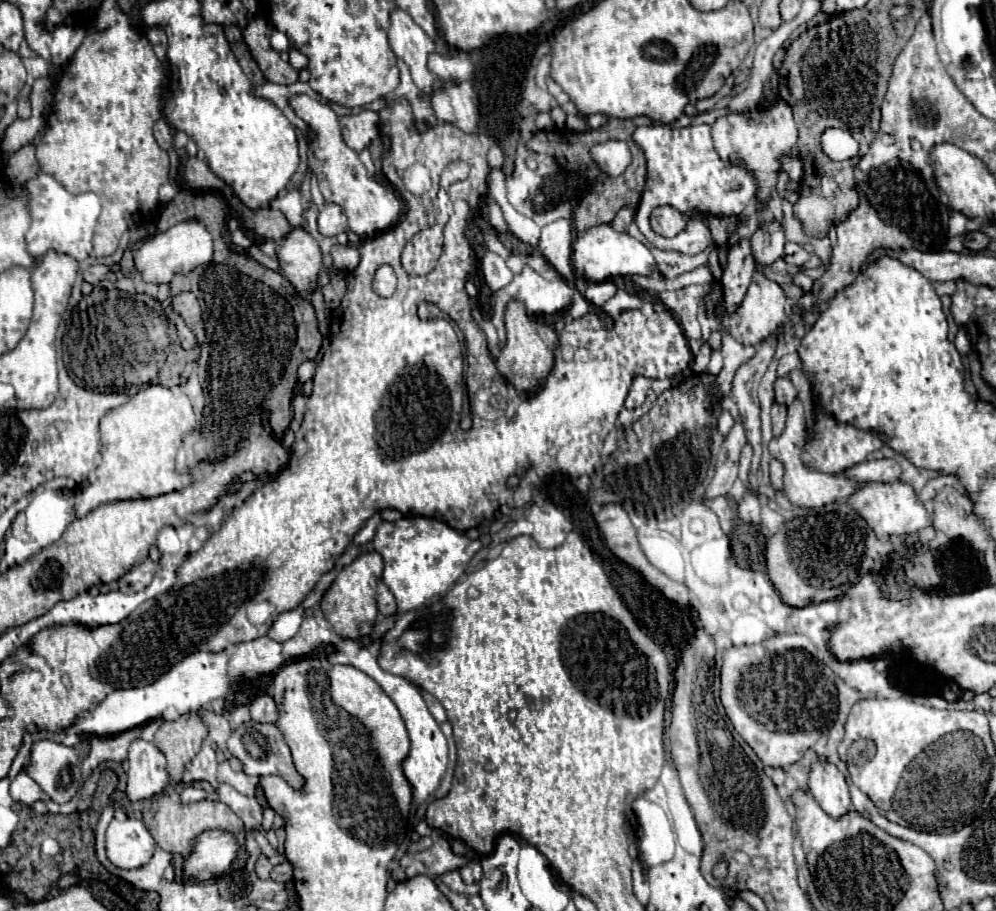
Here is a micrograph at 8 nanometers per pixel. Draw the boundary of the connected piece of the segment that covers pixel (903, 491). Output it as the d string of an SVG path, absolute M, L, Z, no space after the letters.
M904 481L896 483L864 483L862 489L856 489L846 503L870 525L874 535L878 539L890 537L890 535L908 535L908 533L918 533L920 529L930 525L930 513L924 509L920 499L916 497L912 485Z

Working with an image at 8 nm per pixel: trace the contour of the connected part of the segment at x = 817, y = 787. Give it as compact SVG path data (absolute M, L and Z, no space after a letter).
M818 759L812 763L808 791L834 819L844 817L848 811L852 811L848 783L844 775L826 759Z

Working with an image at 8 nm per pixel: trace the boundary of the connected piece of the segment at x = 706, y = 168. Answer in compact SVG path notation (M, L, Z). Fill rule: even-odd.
M650 125L638 127L632 135L632 141L642 147L646 157L646 185L642 191L640 205L636 209L636 225L642 235L662 251L680 251L694 255L712 245L712 235L700 213L718 213L718 217L740 215L746 203L752 199L758 179L750 169L738 163L726 163L718 157L718 151L712 145L710 125L692 125L692 127L670 127L670 125ZM672 205L680 213L696 213L688 219L682 233L672 239L656 235L650 227L650 213L654 207Z

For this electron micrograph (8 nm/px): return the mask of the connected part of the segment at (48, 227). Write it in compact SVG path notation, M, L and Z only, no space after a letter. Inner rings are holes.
M38 173L38 177L28 181L26 185L30 191L30 213L32 213L32 225L26 237L26 245L30 253L40 257L48 249L54 249L58 253L66 253L74 257L76 261L84 261L90 255L88 251L92 251L92 235L94 235L96 219L100 215L98 197L94 193L74 195L46 173Z

